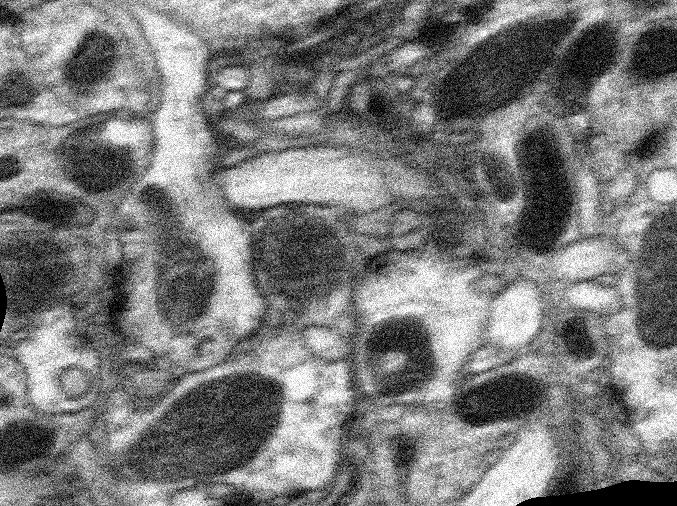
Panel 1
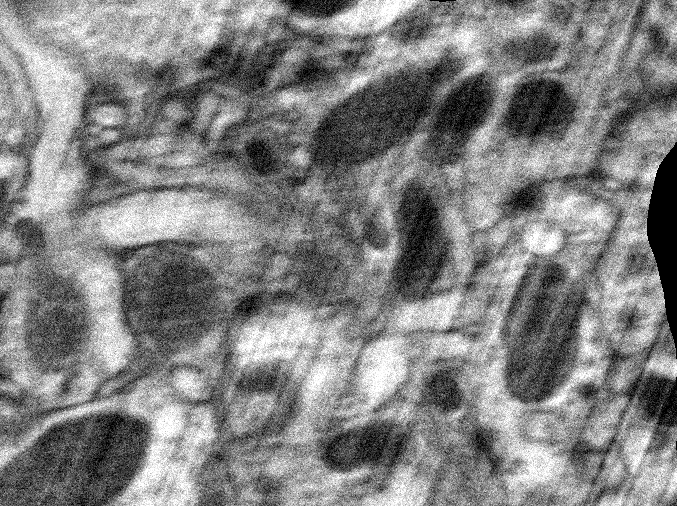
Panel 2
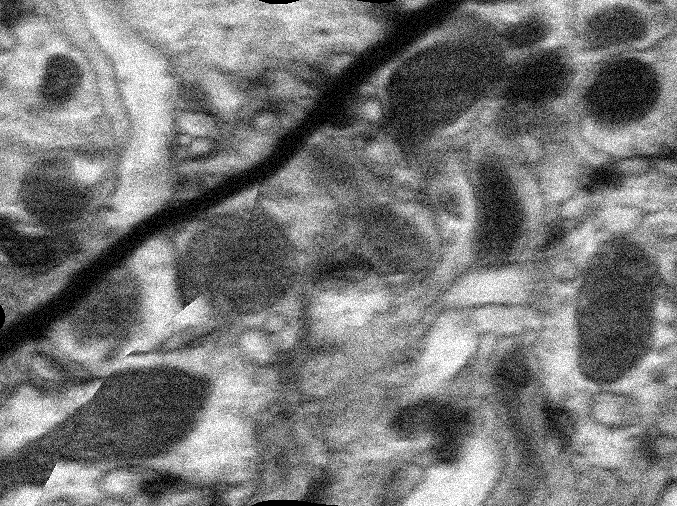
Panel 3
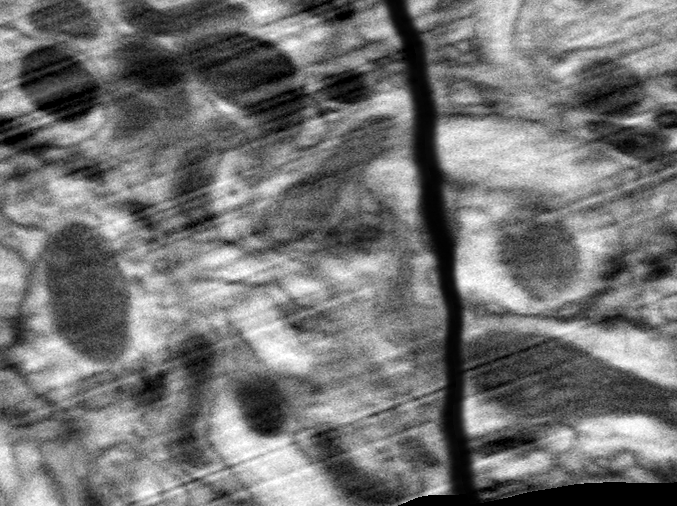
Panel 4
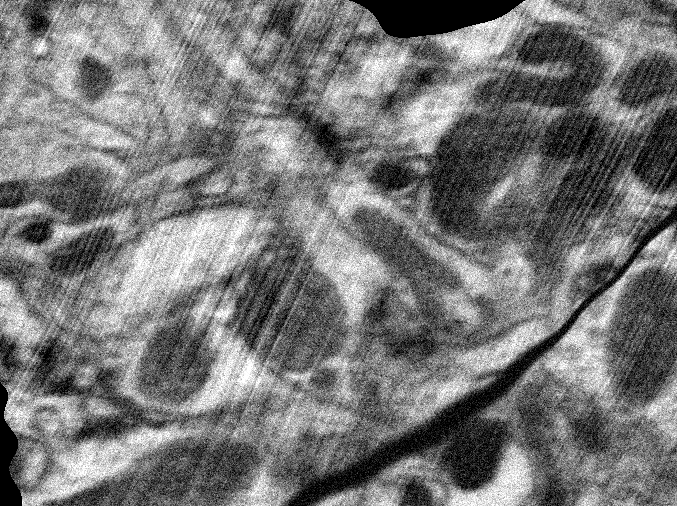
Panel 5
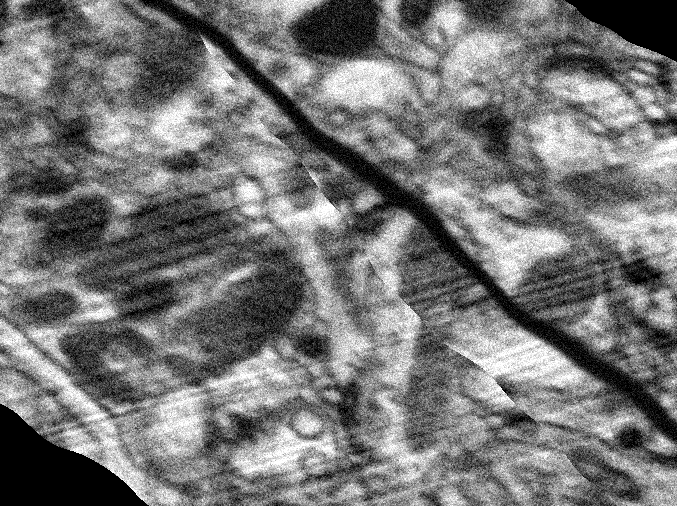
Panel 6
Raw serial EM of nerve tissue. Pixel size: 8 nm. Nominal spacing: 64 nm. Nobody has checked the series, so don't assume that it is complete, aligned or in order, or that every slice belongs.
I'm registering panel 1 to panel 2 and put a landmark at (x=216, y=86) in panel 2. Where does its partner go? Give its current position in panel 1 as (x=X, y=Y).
(x=337, y=46)

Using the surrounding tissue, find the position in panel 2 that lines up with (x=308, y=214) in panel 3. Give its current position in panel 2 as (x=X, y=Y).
(x=236, y=256)

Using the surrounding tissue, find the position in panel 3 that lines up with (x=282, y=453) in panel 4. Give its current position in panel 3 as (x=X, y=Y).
(x=435, y=486)

